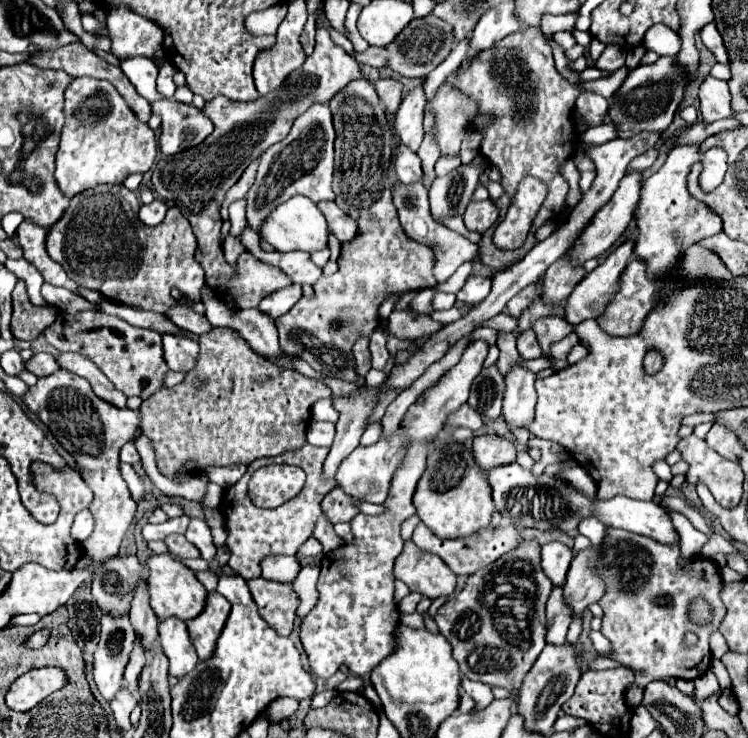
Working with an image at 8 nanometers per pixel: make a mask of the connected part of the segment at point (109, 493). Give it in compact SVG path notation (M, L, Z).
M57 370L51 376L39 378L35 386L23 396L23 402L31 412L35 412L41 422L53 432L53 436L67 448L83 470L85 484L93 490L95 498L89 506L95 528L91 538L81 542L81 548L95 560L95 564L105 562L107 558L119 552L119 544L135 518L135 500L129 494L129 488L119 472L119 450L125 442L133 440L139 430L139 410L115 408L109 402L97 398L89 382L67 370Z

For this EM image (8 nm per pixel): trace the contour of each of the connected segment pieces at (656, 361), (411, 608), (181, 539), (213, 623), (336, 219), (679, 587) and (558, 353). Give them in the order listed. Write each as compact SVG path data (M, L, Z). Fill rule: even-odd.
M649 350L643 360L643 367L647 374L659 372L663 366L663 356L657 350Z
M411 592L409 596L405 596L405 598L399 602L399 610L401 610L401 612L415 612L415 608L417 608L417 604L419 604L421 598L423 598L421 594Z
M171 534L165 538L165 544L173 556L179 558L199 558L199 550L183 536L183 534Z
M211 592L203 614L187 622L191 642L193 642L201 662L209 660L213 656L217 638L221 636L227 616L229 616L229 602L219 592Z
M319 202L317 208L323 212L329 230L339 238L341 244L357 238L357 222L349 214L345 214L335 202Z
M613 528L607 530L603 554L603 562L597 564L597 572L607 584L607 592L599 600L605 612L601 632L613 644L613 660L639 670L641 674L635 676L639 686L665 676L695 680L705 674L711 666L709 636L725 616L725 606L719 598L723 588L719 566L711 558L707 558L707 568L699 556L683 558L679 544L661 546L653 538ZM695 596L705 596L711 602L714 613L711 624L699 626L687 618L687 606ZM687 632L697 634L695 646L685 644Z
M573 332L573 334L561 338L559 342L553 342L553 344L551 344L551 356L553 356L555 360L565 360L567 354L571 352L571 348L573 348L575 344L577 344L577 334Z

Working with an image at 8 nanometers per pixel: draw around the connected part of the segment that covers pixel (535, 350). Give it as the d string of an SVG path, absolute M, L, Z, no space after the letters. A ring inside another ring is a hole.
M531 328L521 332L521 336L517 340L517 350L519 350L519 356L523 360L535 360L535 358L541 356L541 346L539 346L537 336L535 336L535 332Z

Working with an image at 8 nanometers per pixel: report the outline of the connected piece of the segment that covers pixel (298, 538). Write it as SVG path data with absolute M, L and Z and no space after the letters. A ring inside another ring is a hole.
M305 444L305 446L301 446L301 450L289 450L289 454L281 454L277 458L283 464L293 464L293 466L299 466L303 472L307 472L307 484L301 490L301 494L297 494L293 500L289 500L277 508L271 508L271 510L259 508L251 500L247 500L247 474L237 484L233 484L225 490L225 498L223 498L223 504L219 506L219 510L223 512L223 516L227 520L227 530L229 530L227 548L231 550L231 558L227 564L239 576L243 576L245 580L261 576L259 562L267 554L297 554L299 546L313 534L315 522L323 514L321 498L325 498L325 494L329 494L329 490L333 490L337 486L335 478L331 478L329 482L325 482L321 478L321 470L323 470L323 462L325 462L327 454L329 454L329 448Z

